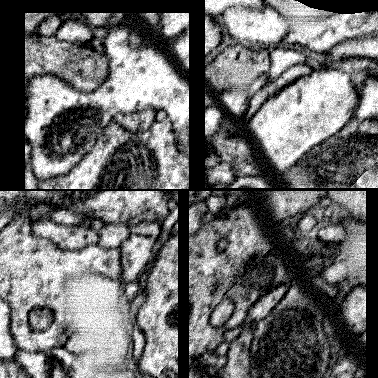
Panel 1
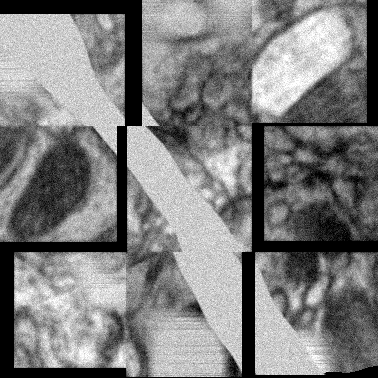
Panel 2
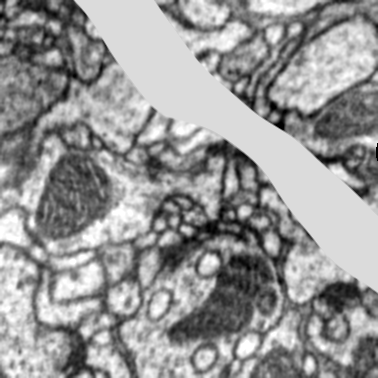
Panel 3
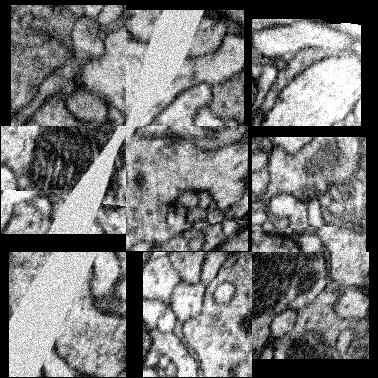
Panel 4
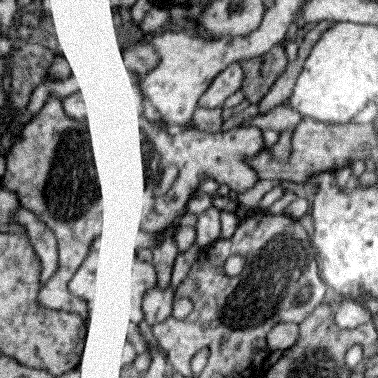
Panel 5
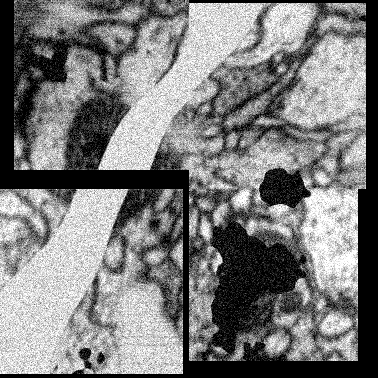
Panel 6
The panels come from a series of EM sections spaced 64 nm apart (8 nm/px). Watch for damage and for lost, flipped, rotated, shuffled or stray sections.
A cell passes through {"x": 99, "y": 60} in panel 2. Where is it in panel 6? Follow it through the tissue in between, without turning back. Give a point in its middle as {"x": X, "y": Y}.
{"x": 118, "y": 38}

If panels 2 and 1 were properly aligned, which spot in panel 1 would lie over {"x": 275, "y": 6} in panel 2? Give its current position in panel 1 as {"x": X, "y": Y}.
{"x": 303, "y": 53}

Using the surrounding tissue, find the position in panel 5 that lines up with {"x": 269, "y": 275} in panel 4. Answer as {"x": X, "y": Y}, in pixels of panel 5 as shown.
{"x": 268, "y": 283}

